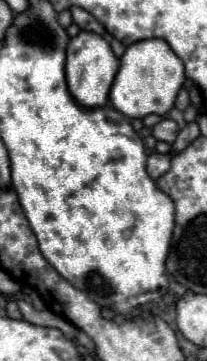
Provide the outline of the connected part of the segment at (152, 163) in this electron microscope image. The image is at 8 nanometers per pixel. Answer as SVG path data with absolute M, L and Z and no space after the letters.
M152 153L150 157L148 157L148 175L152 177L152 179L158 179L160 175L164 175L164 171L168 171L168 167L170 167L170 155L166 153L166 155L162 155L162 153Z

